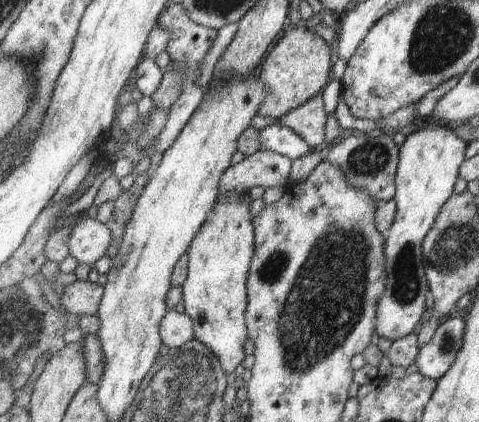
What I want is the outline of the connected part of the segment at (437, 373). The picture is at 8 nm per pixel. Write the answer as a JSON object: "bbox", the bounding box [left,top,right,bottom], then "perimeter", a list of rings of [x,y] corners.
{"bbox":[414,318,463,381],"perimeter":[[[463,318],[440,321],[431,340],[418,348],[414,364],[421,376],[438,381],[451,366],[462,343]]]}

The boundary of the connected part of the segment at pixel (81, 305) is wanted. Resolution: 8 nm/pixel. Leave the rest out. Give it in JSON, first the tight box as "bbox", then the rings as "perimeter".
{"bbox":[59,280,104,315],"perimeter":[[[78,280],[66,286],[59,302],[70,315],[97,315],[104,292],[103,285]]]}

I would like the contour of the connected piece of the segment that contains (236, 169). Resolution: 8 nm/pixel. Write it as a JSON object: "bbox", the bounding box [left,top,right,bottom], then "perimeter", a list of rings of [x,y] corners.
{"bbox":[218,148,290,192],"perimeter":[[[260,148],[222,174],[218,192],[231,189],[247,192],[252,186],[261,186],[266,190],[271,186],[287,186],[290,161],[286,156]]]}

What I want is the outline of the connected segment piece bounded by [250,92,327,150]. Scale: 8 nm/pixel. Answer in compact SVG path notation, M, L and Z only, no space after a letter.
M317 92L302 105L296 106L278 119L255 115L250 127L258 131L271 125L290 128L305 141L305 144L308 144L309 150L318 150L324 146L323 127L326 120L327 114L323 111L321 94Z

